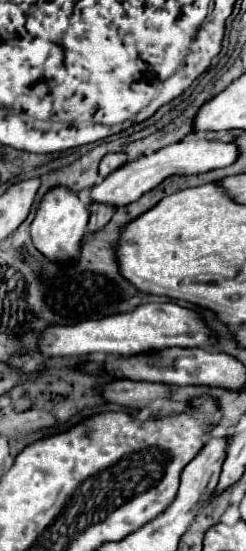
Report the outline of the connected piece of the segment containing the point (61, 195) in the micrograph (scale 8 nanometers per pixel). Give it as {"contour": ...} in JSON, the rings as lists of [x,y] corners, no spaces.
{"contour":[[[63,185],[53,187],[39,203],[35,219],[31,223],[31,237],[35,247],[51,261],[71,261],[81,249],[85,227],[89,221],[89,207],[79,199],[79,195]]]}

